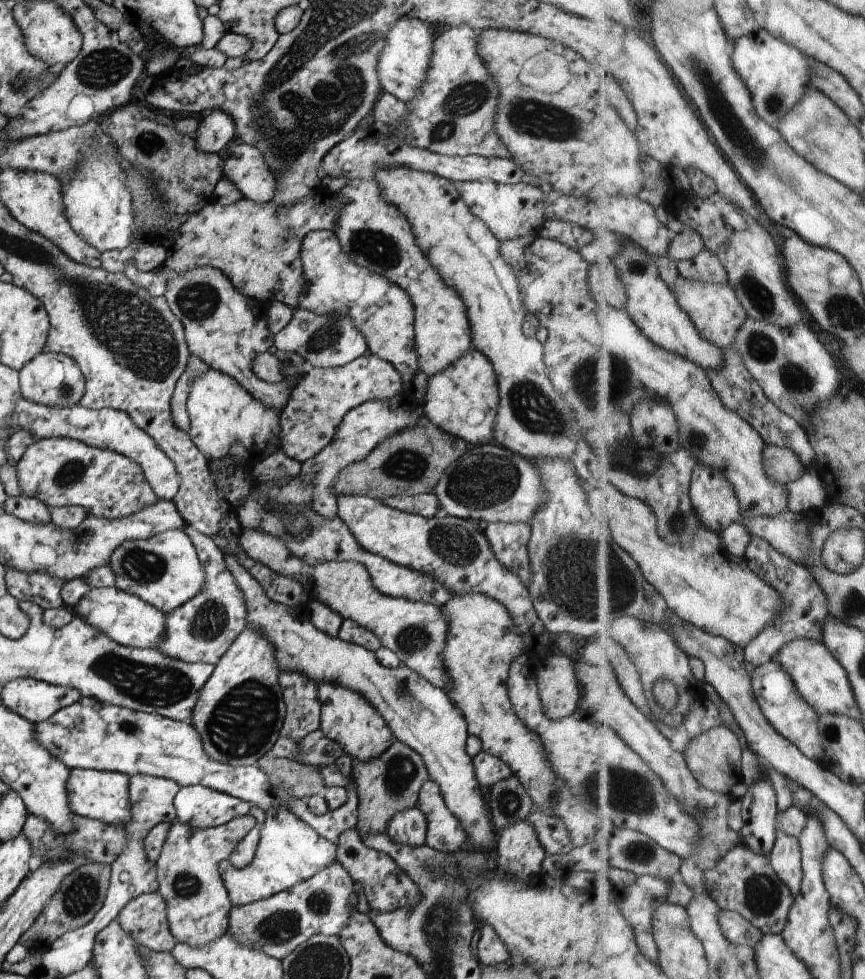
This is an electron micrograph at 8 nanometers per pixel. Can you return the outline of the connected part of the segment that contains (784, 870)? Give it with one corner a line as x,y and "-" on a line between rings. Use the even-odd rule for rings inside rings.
781,830
777,846
771,855
772,864
798,897
805,882
804,848
801,840

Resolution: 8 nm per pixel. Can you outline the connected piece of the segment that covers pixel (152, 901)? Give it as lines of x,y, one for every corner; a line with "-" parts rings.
157,891
128,902
117,922
140,946
170,953
176,947
176,938
169,930
166,902

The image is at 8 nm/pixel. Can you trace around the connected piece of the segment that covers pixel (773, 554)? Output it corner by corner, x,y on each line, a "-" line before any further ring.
755,536
749,545
746,558
755,572
770,584
774,584
786,596
784,600
788,600
788,612
784,612
780,622
772,624
756,640
746,645
747,666
754,672
760,666
774,661
774,656
780,654
780,650
786,644
798,638
824,641
824,632
827,632
826,626
832,613
832,602
828,600
824,586
818,582
814,572
808,566
798,564
796,560
782,554
766,538

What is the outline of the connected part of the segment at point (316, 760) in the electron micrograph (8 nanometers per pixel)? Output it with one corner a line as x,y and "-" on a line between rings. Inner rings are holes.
315,731
312,734
301,739
300,744
300,760
306,765
312,765
314,767
330,766
333,764
340,756
344,756
344,750
342,746
334,742
325,736
321,731

